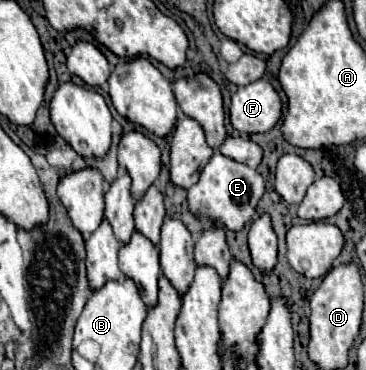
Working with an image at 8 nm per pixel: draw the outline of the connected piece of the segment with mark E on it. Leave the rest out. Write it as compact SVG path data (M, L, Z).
M214 152L210 162L202 168L200 180L188 190L188 204L190 210L198 216L208 216L218 220L228 230L242 230L244 222L248 222L254 212L260 196L264 194L264 178L256 168L240 164L232 158Z

